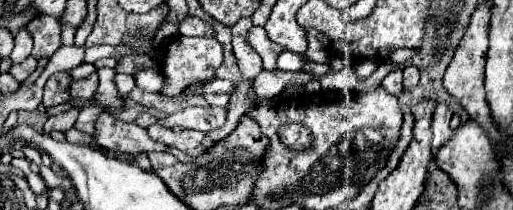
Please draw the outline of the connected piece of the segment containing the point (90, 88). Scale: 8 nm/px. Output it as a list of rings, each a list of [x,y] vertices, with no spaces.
[[[92,73],[84,79],[75,80],[71,84],[71,98],[73,100],[85,100],[93,97],[98,87],[97,73]]]

